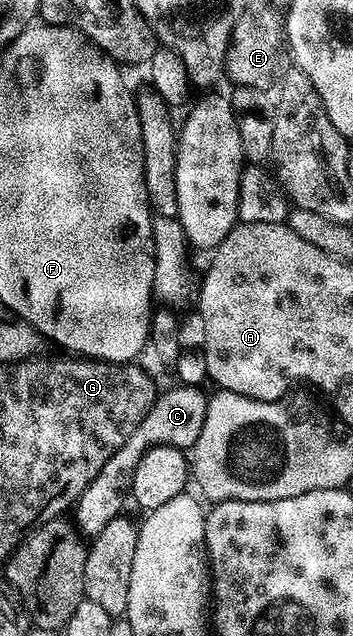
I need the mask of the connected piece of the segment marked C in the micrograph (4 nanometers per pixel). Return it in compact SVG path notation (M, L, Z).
M177 383L175 385L176 388L168 388L159 393L156 397L156 401L152 403L150 406L150 410L146 414L146 418L142 418L142 422L138 422L138 427L134 429L134 434L130 434L130 438L126 438L126 442L122 442L122 446L118 446L118 450L114 450L114 454L110 458L110 462L106 462L106 466L102 466L102 470L98 470L98 474L94 478L94 482L90 482L90 486L86 486L86 490L83 494L76 499L75 505L74 505L74 513L76 512L76 522L74 520L75 527L79 529L81 528L82 531L85 532L86 536L88 538L91 538L93 536L96 536L98 533L100 533L104 527L106 526L106 522L110 522L113 518L115 518L118 515L121 515L125 511L124 509L124 496L126 500L126 493L131 489L132 486L132 472L136 467L138 466L138 462L140 459L142 459L143 456L145 456L151 448L157 448L158 445L162 446L170 446L171 448L178 448L181 450L190 450L194 446L194 442L198 442L198 434L202 434L202 422L206 422L206 406L208 405L208 396L203 393L204 391L201 387L191 387L186 384Z

